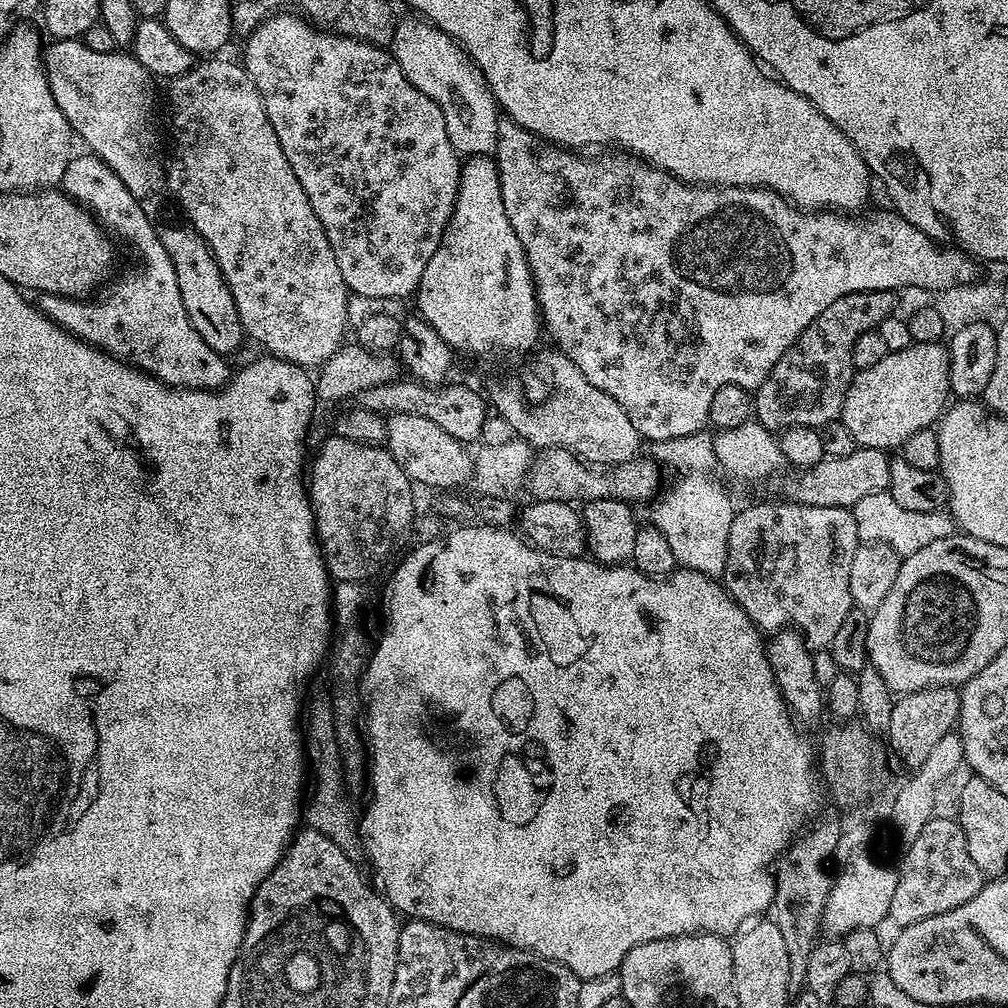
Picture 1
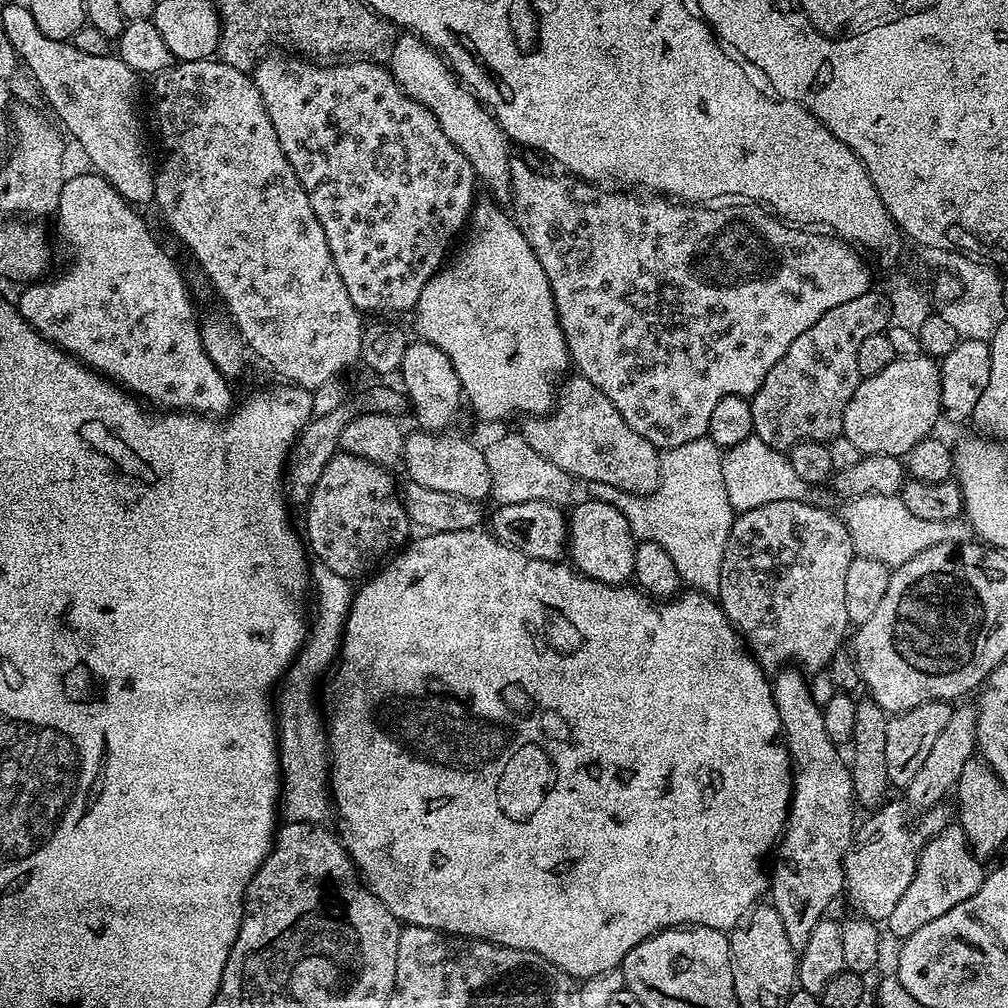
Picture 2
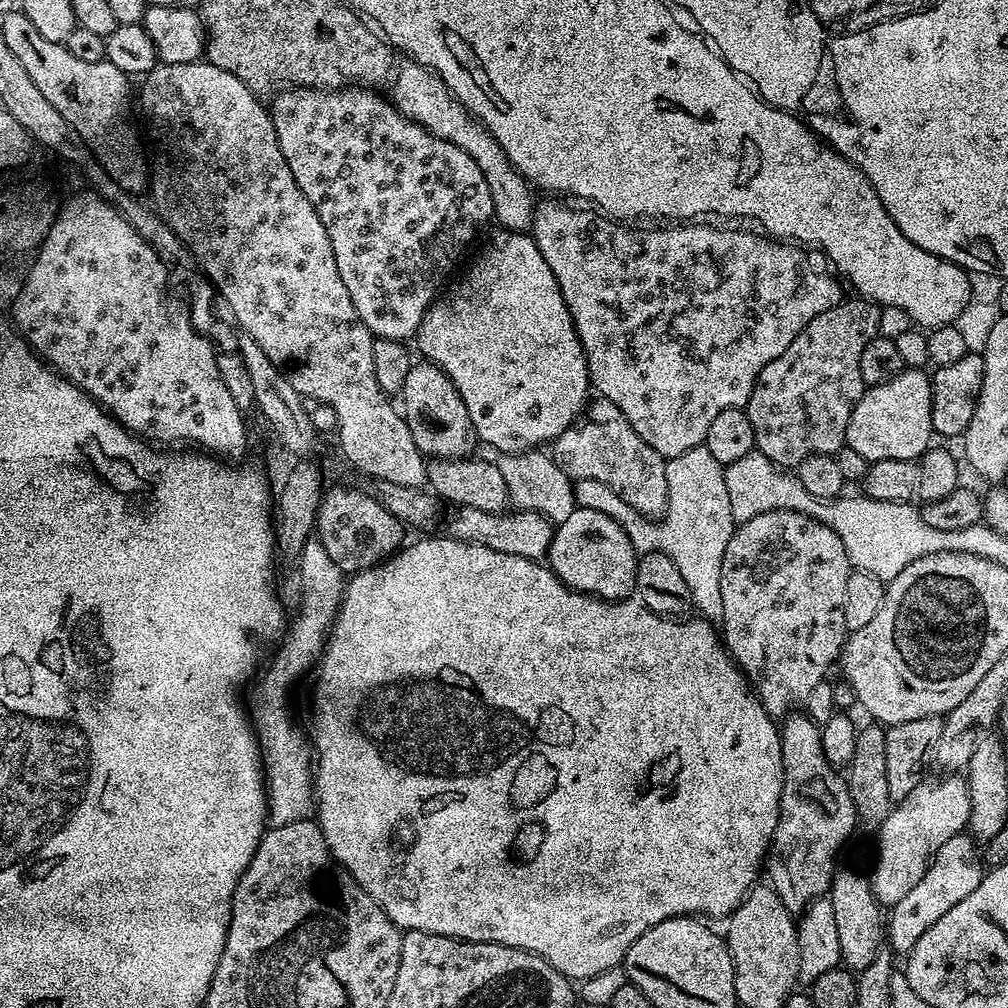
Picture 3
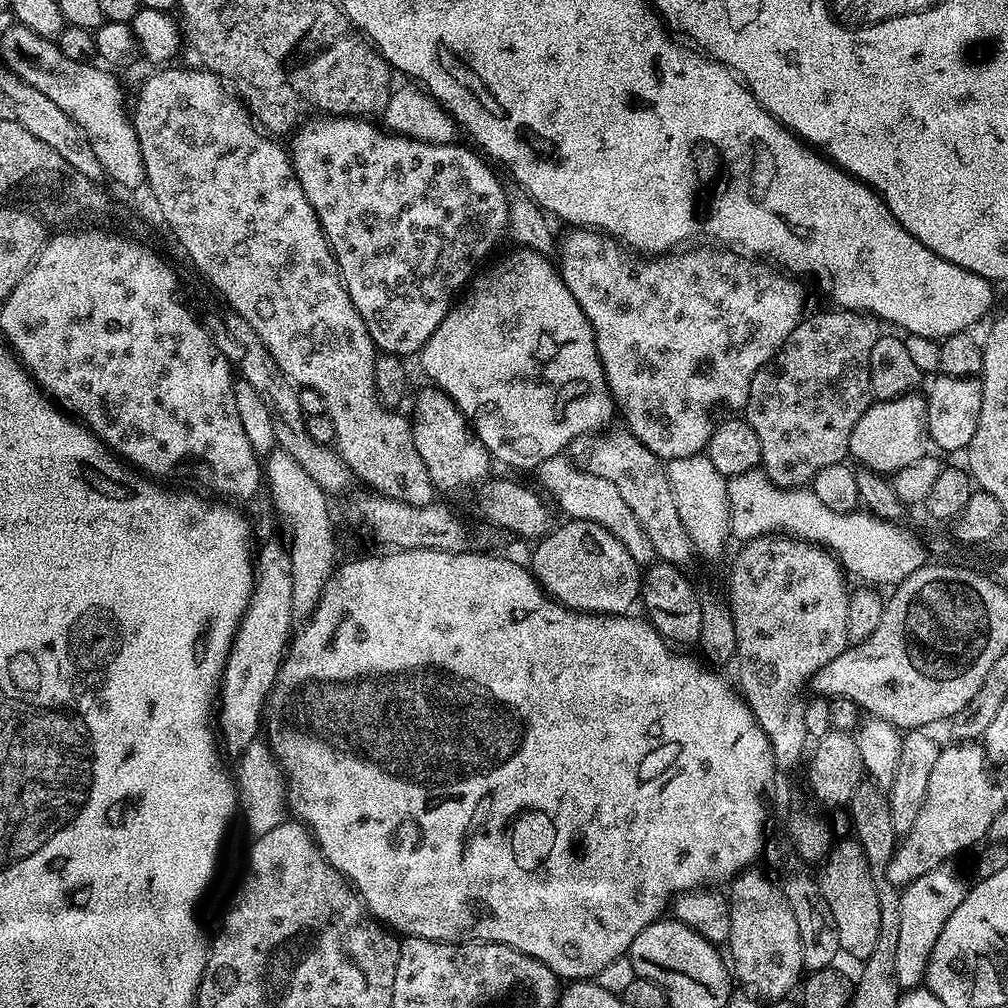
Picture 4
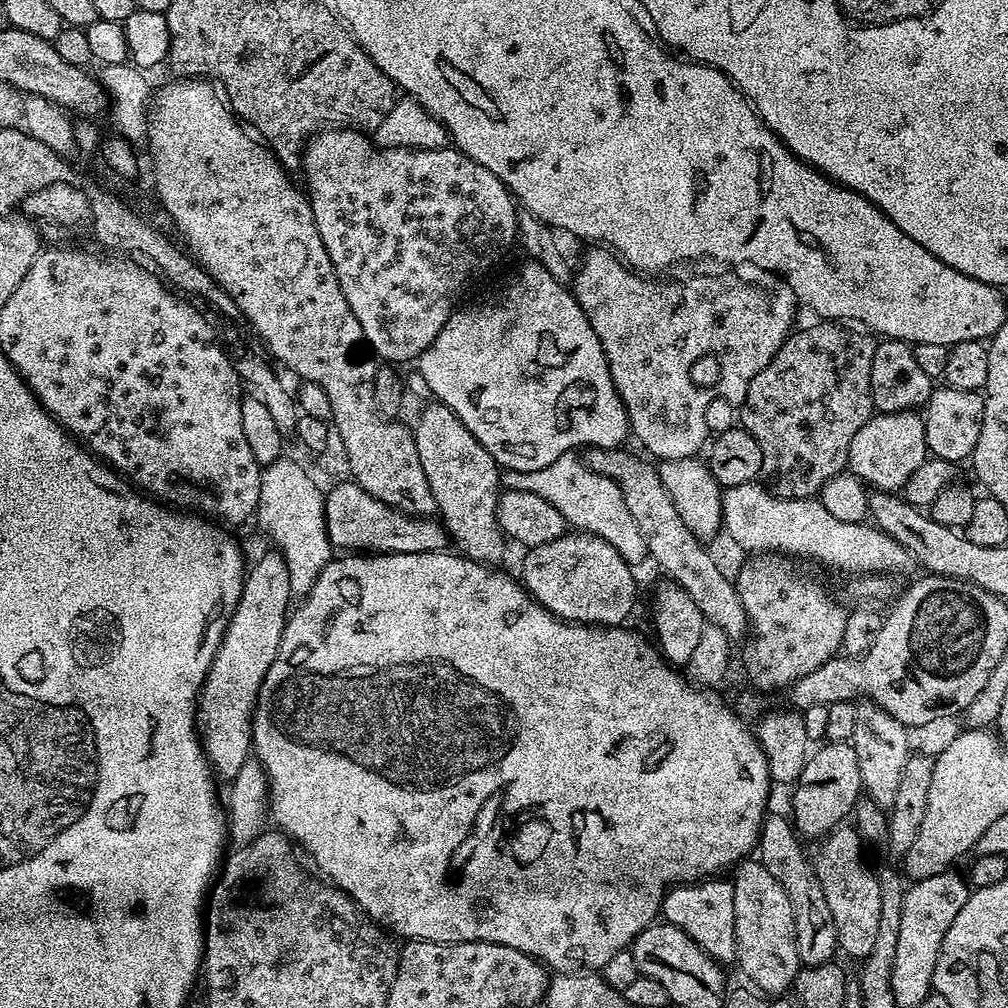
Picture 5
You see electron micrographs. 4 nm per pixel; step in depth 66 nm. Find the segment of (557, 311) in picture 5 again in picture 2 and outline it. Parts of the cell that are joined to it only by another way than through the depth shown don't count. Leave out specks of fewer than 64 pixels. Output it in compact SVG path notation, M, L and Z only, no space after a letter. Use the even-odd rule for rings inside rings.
M480 198L473 204L472 215L468 217L466 225L466 235L463 237L464 245L460 249L458 249L459 247L455 249L456 257L454 257L454 252L451 259L426 282L426 286L422 286L422 294L418 294L418 302L414 309L414 315L416 315L415 335L426 343L433 344L438 350L442 350L442 354L446 354L446 358L450 358L450 362L454 366L454 374L458 374L460 379L460 391L466 397L467 403L468 400L472 403L472 412L478 419L508 420L511 416L520 416L519 418L547 416L549 412L553 411L556 403L558 385L565 373L569 371L567 368L570 368L568 343L562 334L562 326L558 322L550 282L546 278L546 270L542 270L542 262L538 262L538 254L534 254L534 250L530 250L530 242L526 242L526 234L522 234L515 219L505 209L504 213L500 208L503 207L491 198Z

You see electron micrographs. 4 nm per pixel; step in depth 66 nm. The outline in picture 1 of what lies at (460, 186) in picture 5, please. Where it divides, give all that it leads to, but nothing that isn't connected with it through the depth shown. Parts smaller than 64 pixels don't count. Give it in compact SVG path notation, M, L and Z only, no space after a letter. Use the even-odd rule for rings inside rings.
M288 10L268 16L254 31L247 33L245 40L248 41L244 44L242 57L244 68L250 74L254 86L258 86L266 118L270 118L270 126L274 126L278 142L282 142L282 154L286 154L290 170L298 174L298 182L302 182L302 190L306 190L310 206L314 206L314 214L318 214L318 222L322 222L328 245L330 250L334 250L334 258L338 258L338 270L342 270L342 278L349 293L353 297L365 296L368 300L400 300L403 296L411 297L422 282L422 270L426 270L426 262L434 258L434 250L438 250L442 242L442 234L452 217L460 185L462 160L446 134L446 118L442 118L438 102L426 98L426 94L422 94L418 86L410 86L410 78L402 74L402 66L398 66L387 47L355 40L352 36L329 34L305 17Z

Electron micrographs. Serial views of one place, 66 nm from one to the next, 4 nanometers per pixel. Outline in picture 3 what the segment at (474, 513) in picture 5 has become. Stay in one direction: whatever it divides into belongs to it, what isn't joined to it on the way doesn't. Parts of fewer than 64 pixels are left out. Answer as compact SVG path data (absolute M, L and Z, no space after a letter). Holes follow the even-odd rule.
M413 363L398 396L404 399L403 418L423 455L435 459L459 459L469 453L467 450L472 429L466 402L462 402L462 394L458 394L454 382L450 382L450 378L437 364Z

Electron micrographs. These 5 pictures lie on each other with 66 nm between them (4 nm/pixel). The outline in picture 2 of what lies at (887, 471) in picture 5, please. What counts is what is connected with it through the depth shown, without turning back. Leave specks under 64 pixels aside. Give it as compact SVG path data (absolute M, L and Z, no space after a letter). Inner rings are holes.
M921 354L914 358L897 358L886 370L861 379L850 402L846 402L842 435L850 438L863 455L907 457L917 442L933 435L935 428L932 427L942 420L941 396L940 366L933 357Z

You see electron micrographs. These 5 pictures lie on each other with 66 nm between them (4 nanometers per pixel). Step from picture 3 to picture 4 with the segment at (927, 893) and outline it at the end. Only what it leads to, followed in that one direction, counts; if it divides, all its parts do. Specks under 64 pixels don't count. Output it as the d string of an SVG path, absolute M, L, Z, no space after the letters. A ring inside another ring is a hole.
M951 863L939 864L930 874L922 874L913 884L907 885L900 893L901 913L899 915L898 952L895 955L896 980L901 989L917 987L924 977L928 955L942 932L942 926L962 906L968 895L969 885L951 868Z

